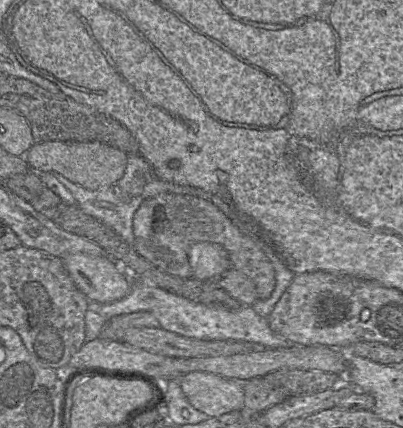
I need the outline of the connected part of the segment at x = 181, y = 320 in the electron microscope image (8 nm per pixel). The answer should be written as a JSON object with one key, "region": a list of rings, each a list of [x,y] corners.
{"region":[[[134,279],[130,282],[130,292],[123,299],[109,304],[100,304],[96,302],[89,302],[88,309],[97,313],[105,319],[111,319],[116,316],[126,315],[137,312],[150,312],[159,321],[160,328],[166,331],[176,333],[178,335],[193,338],[203,341],[245,341],[252,344],[260,345],[264,348],[290,348],[295,345],[293,342],[284,337],[275,334],[270,326],[268,318],[257,314],[251,306],[241,306],[237,310],[229,310],[217,304],[205,305],[188,300],[184,297],[175,295],[166,290],[155,286],[149,286],[141,280]]]}

